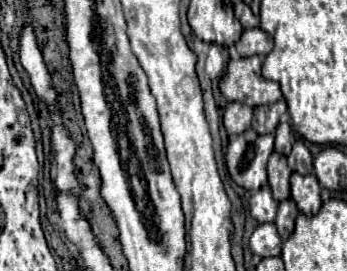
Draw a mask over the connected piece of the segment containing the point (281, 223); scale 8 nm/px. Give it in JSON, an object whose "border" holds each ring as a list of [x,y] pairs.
{"border":[[[291,199],[287,201],[281,201],[279,203],[279,211],[277,211],[277,219],[275,219],[275,225],[277,225],[277,231],[279,231],[279,237],[285,241],[291,237],[293,229],[295,229],[295,219],[297,219],[297,207],[293,205]]]}

